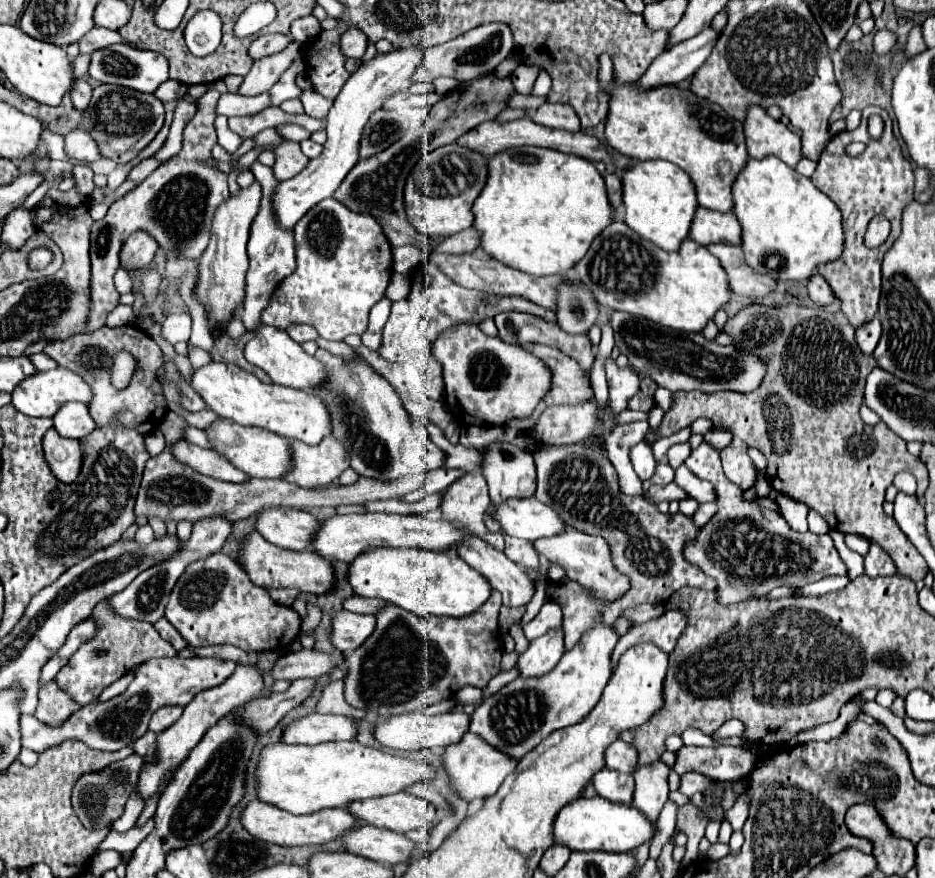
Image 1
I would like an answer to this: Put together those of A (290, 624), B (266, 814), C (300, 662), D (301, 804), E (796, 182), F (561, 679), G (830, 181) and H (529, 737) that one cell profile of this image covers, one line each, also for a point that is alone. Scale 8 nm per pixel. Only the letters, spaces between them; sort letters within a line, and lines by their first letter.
A
B
C
D
E
F H
G

